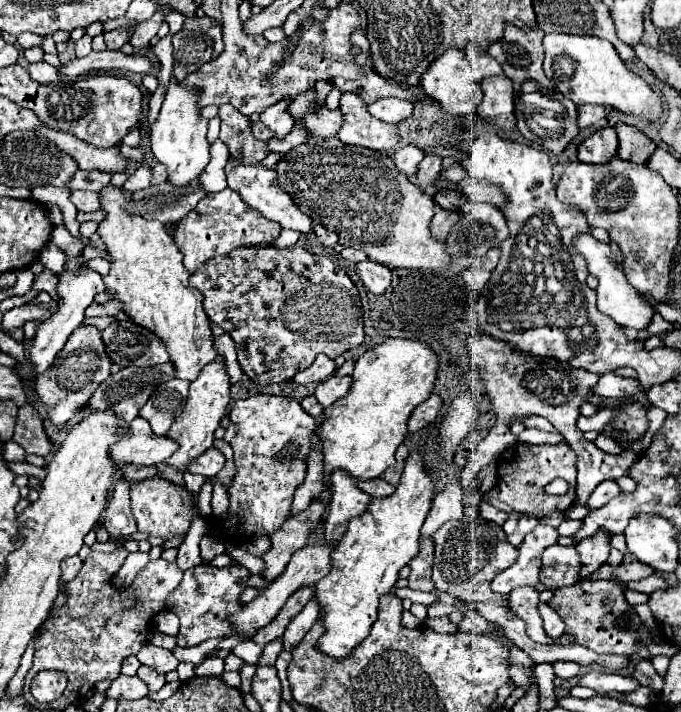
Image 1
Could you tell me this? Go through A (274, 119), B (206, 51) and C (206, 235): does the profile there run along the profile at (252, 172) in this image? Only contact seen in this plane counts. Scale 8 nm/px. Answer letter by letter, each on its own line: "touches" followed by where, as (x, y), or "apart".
A: apart
B: apart
C: touches (254, 207)

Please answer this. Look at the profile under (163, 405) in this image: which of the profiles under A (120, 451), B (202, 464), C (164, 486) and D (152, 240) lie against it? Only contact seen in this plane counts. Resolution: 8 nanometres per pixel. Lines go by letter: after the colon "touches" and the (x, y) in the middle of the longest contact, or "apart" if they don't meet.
A: touches (150, 426)
B: apart
C: apart
D: touches (183, 379)

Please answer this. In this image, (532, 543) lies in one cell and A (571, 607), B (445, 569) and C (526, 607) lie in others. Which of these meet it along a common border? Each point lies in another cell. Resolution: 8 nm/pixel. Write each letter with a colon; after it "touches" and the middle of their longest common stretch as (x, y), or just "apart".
A: apart
B: touches (491, 588)
C: touches (519, 585)

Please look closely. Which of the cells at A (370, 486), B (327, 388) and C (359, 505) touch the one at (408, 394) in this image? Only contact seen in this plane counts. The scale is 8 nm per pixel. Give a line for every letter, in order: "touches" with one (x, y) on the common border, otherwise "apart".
A: touches (367, 478)
B: touches (344, 395)
C: touches (341, 469)

